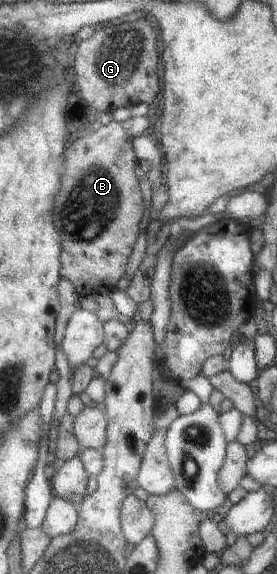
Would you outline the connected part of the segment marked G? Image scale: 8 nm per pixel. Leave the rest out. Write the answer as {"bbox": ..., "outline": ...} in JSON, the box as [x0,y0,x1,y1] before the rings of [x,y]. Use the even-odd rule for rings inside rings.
{"bbox":[74,17,161,112],"outline":[[[147,17],[139,18],[135,21],[124,22],[122,24],[103,27],[95,33],[95,36],[83,41],[77,41],[75,47],[74,72],[77,72],[79,88],[93,100],[95,108],[99,112],[117,112],[117,109],[137,106],[137,104],[150,105],[155,96],[161,90],[159,84],[159,74],[157,74],[157,48],[155,48],[155,32],[147,24]]]}

